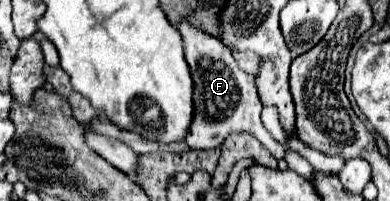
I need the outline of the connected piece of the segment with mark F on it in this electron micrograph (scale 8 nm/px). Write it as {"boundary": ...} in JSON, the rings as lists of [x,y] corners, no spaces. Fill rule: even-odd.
{"boundary":[[[187,19],[179,21],[177,29],[183,35],[185,59],[191,67],[195,83],[195,93],[193,93],[195,117],[187,133],[187,145],[191,149],[213,149],[221,145],[231,133],[251,133],[261,141],[261,145],[269,149],[269,153],[275,159],[281,159],[285,145],[277,143],[261,123],[263,105],[259,101],[253,75],[239,69],[237,61],[231,55],[231,49],[225,47],[217,37],[203,33],[203,29],[191,25]]]}

